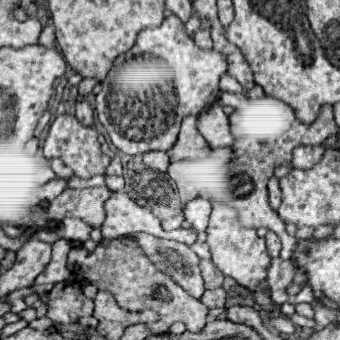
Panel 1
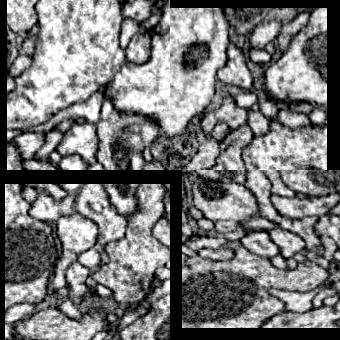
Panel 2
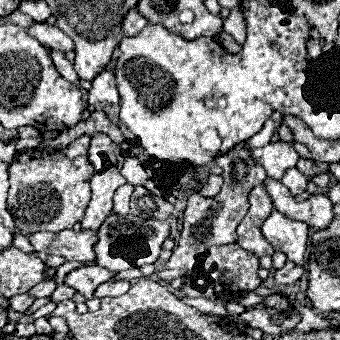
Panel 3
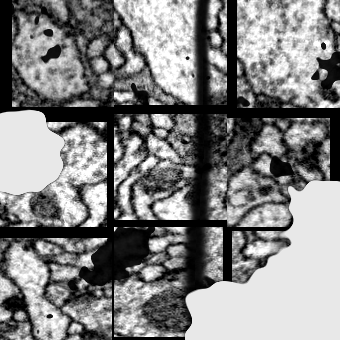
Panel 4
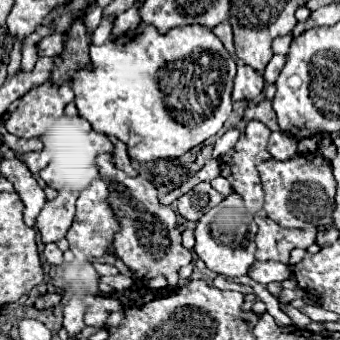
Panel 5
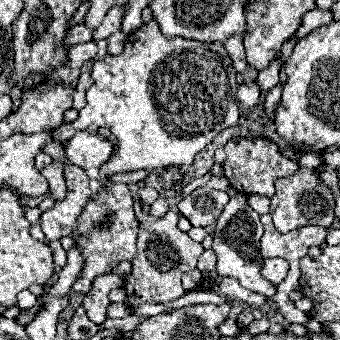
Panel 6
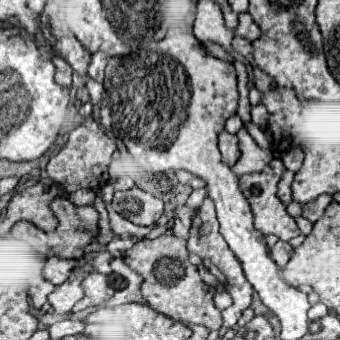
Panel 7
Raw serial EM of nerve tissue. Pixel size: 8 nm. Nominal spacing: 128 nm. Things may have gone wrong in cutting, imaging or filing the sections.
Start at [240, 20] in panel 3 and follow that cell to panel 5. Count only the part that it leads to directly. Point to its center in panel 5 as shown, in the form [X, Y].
[101, 34]

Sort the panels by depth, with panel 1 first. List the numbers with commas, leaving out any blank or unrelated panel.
1, 7, 6, 5, 3, 2, 4

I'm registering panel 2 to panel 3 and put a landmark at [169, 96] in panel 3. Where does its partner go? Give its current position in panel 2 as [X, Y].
[174, 85]

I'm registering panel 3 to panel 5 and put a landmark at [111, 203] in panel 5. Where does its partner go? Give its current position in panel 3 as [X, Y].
[230, 215]

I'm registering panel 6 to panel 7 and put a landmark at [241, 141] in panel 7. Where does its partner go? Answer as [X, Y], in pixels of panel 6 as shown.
[98, 141]

